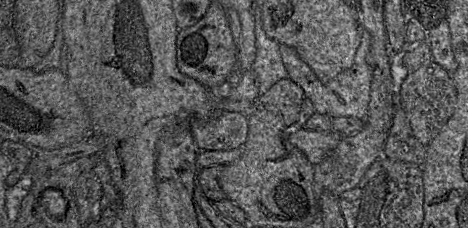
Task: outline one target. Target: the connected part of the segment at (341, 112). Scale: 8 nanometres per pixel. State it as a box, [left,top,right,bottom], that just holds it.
[280,27,373,120]

